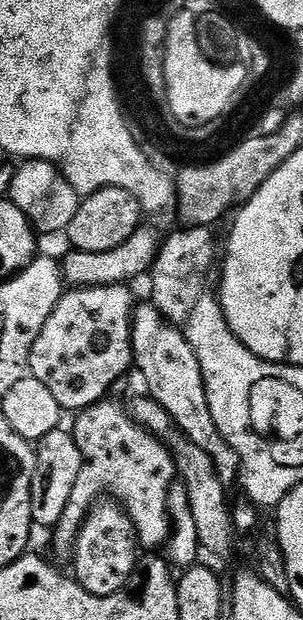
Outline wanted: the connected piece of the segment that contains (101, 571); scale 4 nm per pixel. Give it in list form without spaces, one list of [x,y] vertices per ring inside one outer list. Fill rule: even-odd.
[[[112,500],[98,501],[77,533],[77,542],[71,551],[72,573],[87,592],[95,596],[111,596],[129,585],[129,578],[139,561],[137,550],[137,530],[129,515]]]

